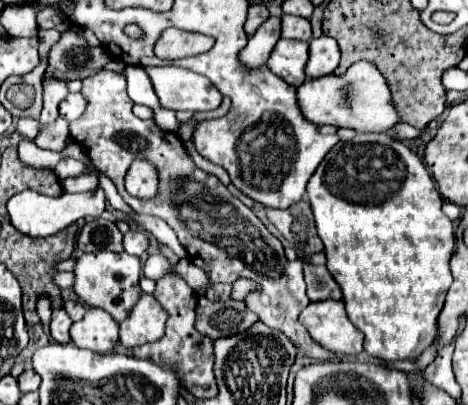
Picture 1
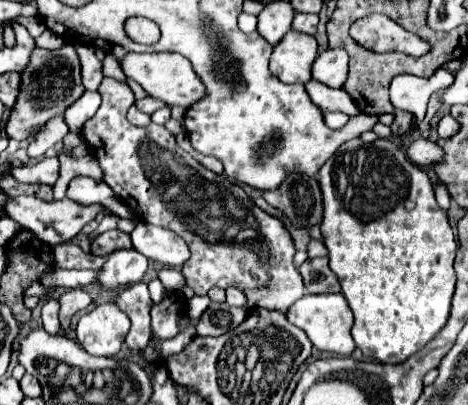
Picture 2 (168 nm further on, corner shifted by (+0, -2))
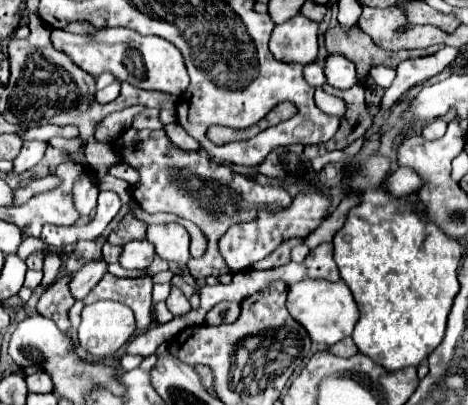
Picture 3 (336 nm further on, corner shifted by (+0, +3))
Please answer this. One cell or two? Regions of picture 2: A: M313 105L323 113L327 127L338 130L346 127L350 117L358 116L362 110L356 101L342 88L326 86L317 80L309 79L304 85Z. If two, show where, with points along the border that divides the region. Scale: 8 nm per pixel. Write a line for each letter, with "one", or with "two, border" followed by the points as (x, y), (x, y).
A: two, border (323, 113), (325, 111), (342, 111), (349, 117)

